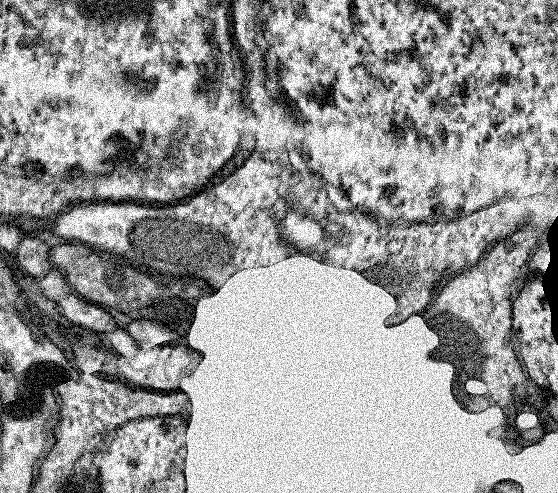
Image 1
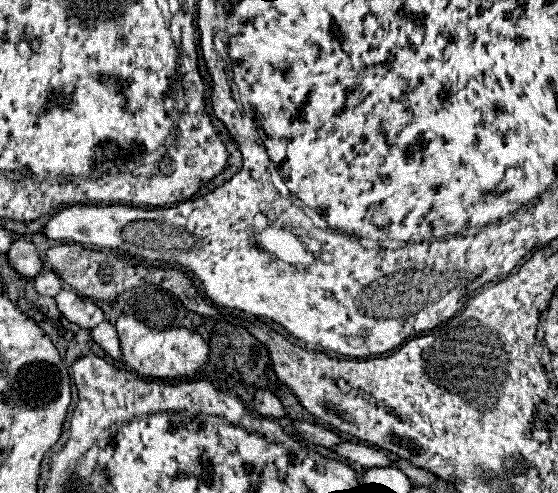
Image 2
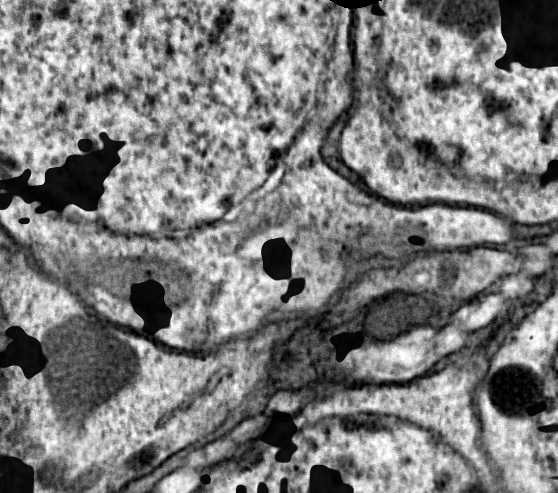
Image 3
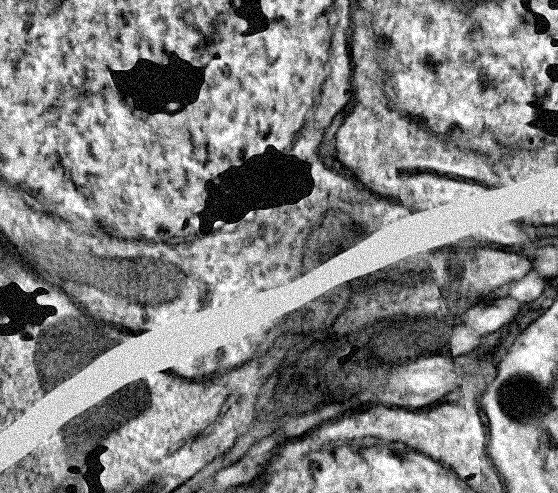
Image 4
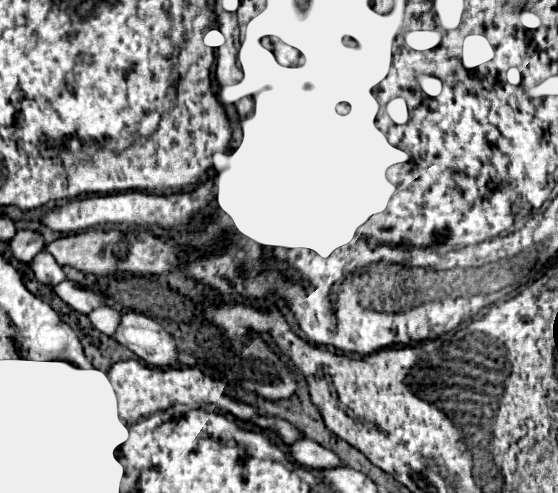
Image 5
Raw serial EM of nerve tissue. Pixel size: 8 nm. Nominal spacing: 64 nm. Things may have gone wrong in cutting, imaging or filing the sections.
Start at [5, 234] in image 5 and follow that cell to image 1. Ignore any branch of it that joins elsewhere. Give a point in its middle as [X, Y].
[8, 236]

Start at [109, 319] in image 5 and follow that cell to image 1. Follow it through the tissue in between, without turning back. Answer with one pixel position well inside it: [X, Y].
[127, 348]

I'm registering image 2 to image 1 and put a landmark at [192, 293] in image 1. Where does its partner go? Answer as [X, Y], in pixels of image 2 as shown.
[170, 283]

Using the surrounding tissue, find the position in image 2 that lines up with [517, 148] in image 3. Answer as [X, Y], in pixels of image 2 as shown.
[35, 140]

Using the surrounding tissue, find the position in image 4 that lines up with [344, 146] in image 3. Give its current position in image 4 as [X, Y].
[338, 144]

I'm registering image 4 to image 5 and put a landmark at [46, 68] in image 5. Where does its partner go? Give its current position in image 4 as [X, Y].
[506, 64]

